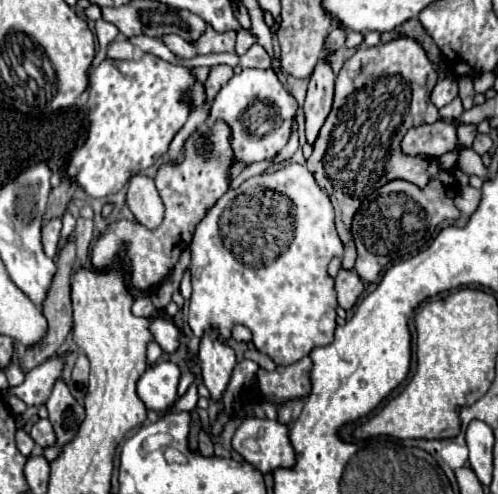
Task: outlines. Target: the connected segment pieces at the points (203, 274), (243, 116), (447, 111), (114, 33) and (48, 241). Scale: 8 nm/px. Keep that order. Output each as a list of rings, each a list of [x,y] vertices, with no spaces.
[[[288,163],[280,169],[276,169],[274,173],[262,173],[256,177],[246,179],[240,187],[230,189],[224,197],[220,197],[216,201],[216,205],[210,209],[210,213],[198,223],[196,231],[194,231],[194,241],[190,245],[190,275],[192,275],[192,299],[189,302],[189,326],[196,337],[202,337],[204,331],[208,327],[216,327],[222,331],[222,339],[230,339],[230,331],[236,323],[246,325],[252,331],[252,343],[256,345],[256,349],[266,355],[270,355],[274,359],[276,365],[290,365],[296,363],[298,359],[306,357],[314,347],[320,345],[328,345],[334,341],[334,329],[336,329],[336,291],[334,291],[334,279],[328,275],[326,267],[330,263],[332,257],[342,257],[344,255],[344,247],[342,241],[336,233],[334,227],[334,207],[330,203],[330,197],[316,185],[314,175],[298,163]]]
[[[244,69],[234,75],[216,95],[208,125],[222,119],[232,129],[232,147],[238,161],[256,163],[272,159],[288,143],[290,121],[296,115],[296,99],[284,89],[272,69]]]
[[[456,97],[452,103],[448,103],[448,105],[444,105],[444,107],[440,109],[440,117],[446,119],[446,121],[458,119],[462,113],[464,113],[464,109],[462,109],[462,101],[460,97]]]
[[[103,18],[95,22],[94,31],[100,47],[88,69],[88,75],[96,65],[99,65],[99,63],[106,58],[108,45],[119,35],[118,28],[112,23],[105,21]]]
[[[52,219],[44,225],[42,229],[42,243],[44,243],[44,251],[48,257],[56,257],[58,251],[58,239],[60,239],[60,229],[62,229],[62,221],[60,219]]]

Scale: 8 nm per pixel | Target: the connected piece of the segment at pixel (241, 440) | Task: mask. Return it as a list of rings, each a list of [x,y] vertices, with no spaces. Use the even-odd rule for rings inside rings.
[[[248,417],[238,427],[232,439],[234,451],[238,451],[250,465],[258,471],[274,471],[276,467],[292,467],[294,465],[294,449],[288,439],[288,427],[260,417]],[[246,439],[254,439],[258,449],[246,447]]]

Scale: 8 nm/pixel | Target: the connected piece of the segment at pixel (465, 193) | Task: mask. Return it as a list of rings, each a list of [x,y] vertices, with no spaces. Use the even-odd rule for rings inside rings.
[[[466,185],[466,187],[460,187],[458,195],[454,197],[454,205],[460,209],[460,213],[464,217],[470,217],[476,211],[476,207],[478,207],[480,197],[482,197],[480,189],[474,189],[474,187]]]

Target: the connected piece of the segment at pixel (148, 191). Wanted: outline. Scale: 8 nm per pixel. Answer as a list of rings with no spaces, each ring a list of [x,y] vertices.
[[[134,173],[128,181],[128,193],[126,203],[130,211],[134,213],[136,221],[142,223],[148,229],[154,229],[162,223],[164,217],[164,205],[158,195],[158,189],[154,185],[152,177]]]

